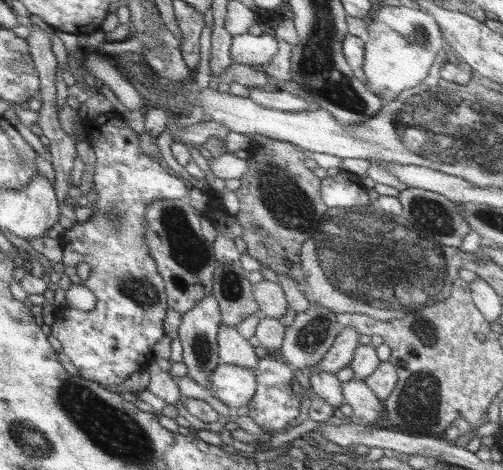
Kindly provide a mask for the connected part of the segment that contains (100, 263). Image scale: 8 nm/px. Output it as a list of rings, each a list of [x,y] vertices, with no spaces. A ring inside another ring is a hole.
[[[110,112],[110,114],[100,114],[94,120],[86,120],[84,132],[96,156],[94,176],[92,176],[96,200],[94,204],[90,204],[92,216],[86,222],[76,224],[62,232],[62,240],[64,240],[62,274],[68,276],[72,284],[86,286],[96,296],[96,306],[90,312],[68,310],[68,308],[56,310],[54,322],[50,326],[50,334],[60,342],[62,352],[84,380],[90,380],[98,386],[106,386],[106,384],[122,384],[130,374],[146,370],[146,366],[152,362],[150,348],[156,344],[158,338],[164,336],[162,324],[164,324],[164,312],[168,310],[166,288],[144,244],[144,230],[146,230],[144,208],[154,200],[184,200],[188,196],[188,190],[182,184],[184,180],[170,176],[166,168],[162,168],[156,160],[140,152],[140,144],[138,144],[140,136],[128,130],[118,114]],[[80,262],[86,262],[90,266],[90,276],[86,280],[80,280],[76,274],[76,266]]]

